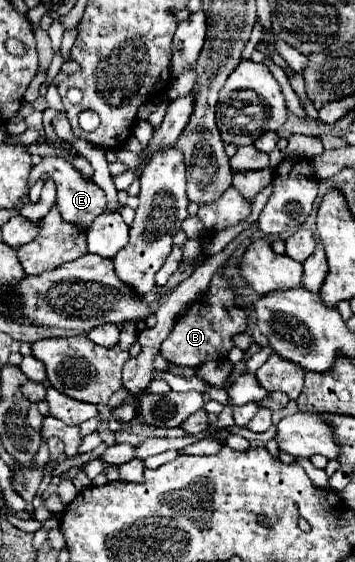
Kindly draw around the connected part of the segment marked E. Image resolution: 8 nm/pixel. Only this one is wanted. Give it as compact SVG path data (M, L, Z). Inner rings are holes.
M45 156L45 158L41 158L41 162L35 168L41 170L43 174L47 172L47 176L55 182L55 186L57 186L57 208L61 210L65 220L79 224L83 230L87 230L97 216L113 210L113 208L109 208L105 192L93 180L85 180L69 160L61 158L61 156Z

